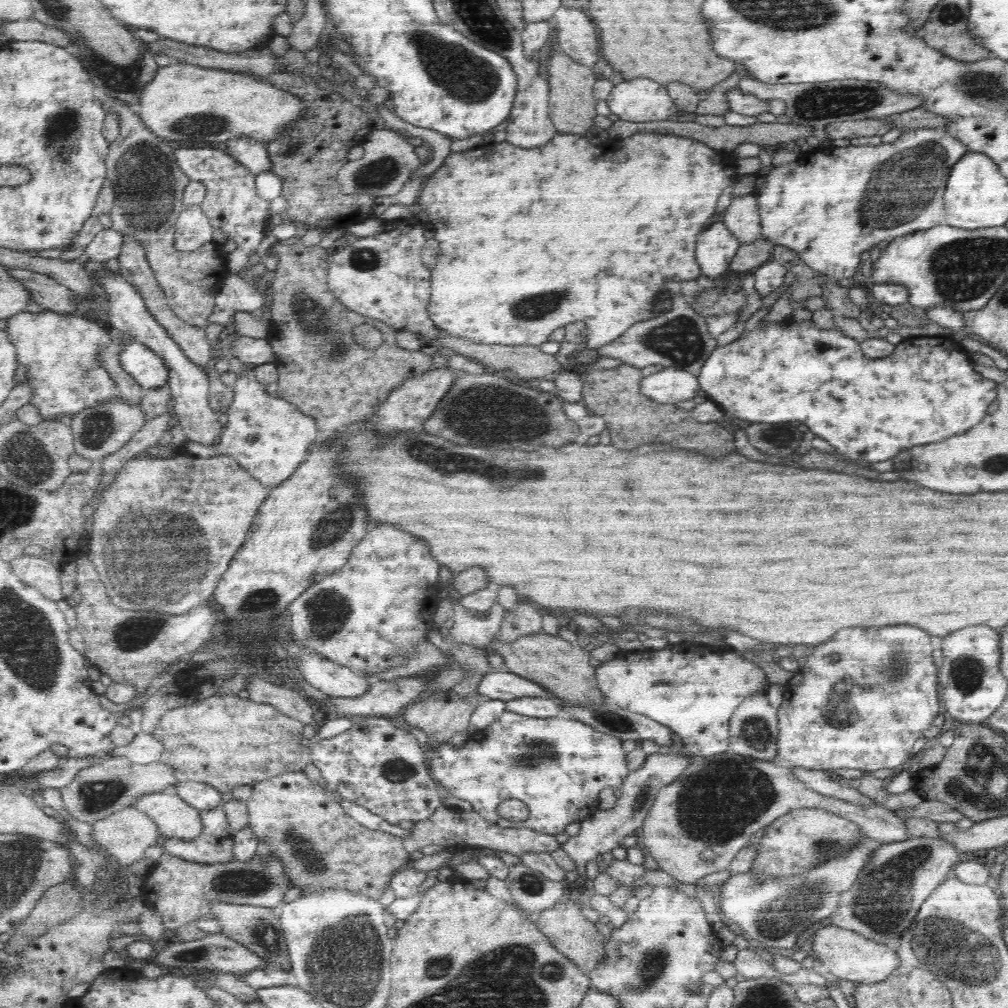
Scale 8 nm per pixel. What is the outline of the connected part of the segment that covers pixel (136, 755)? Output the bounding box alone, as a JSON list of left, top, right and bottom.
[112,730,163,765]

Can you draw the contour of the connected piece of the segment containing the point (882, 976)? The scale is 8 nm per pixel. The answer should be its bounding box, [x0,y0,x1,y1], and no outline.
[812,924,902,985]

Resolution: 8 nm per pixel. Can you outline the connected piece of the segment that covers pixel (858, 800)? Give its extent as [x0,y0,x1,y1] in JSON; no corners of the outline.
[791,768,875,806]

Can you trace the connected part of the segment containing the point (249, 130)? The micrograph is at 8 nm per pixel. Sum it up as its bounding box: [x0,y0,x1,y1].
[129,62,306,147]

